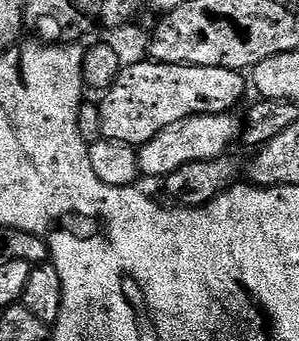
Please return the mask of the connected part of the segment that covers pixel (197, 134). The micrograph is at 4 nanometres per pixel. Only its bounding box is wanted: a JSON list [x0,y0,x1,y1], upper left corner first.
[138,113,241,177]

